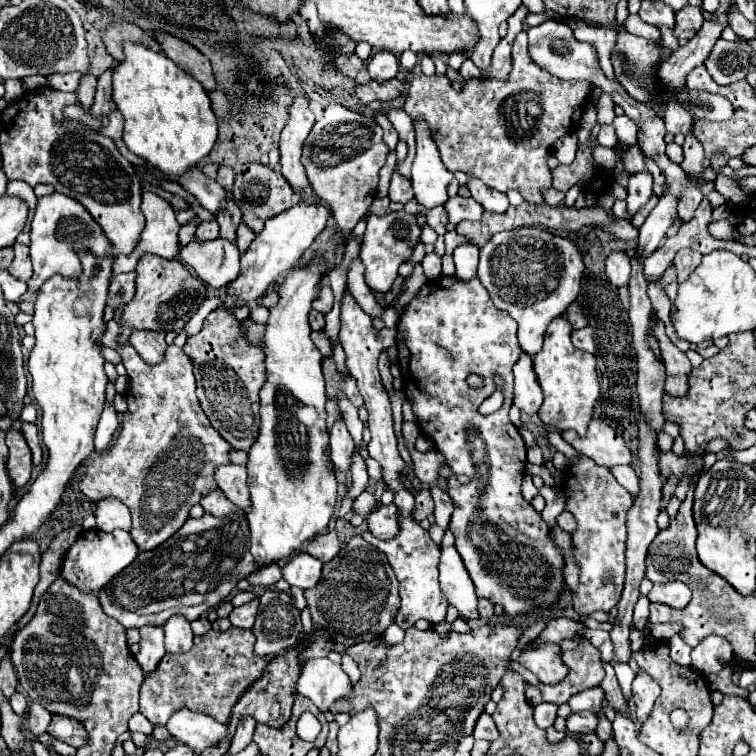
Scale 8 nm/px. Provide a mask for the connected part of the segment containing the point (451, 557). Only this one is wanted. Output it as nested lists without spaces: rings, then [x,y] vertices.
[[[454,546],[442,548],[440,556],[440,590],[450,606],[454,606],[464,620],[478,620],[476,602],[478,596],[474,592],[474,584],[466,574],[460,554]]]

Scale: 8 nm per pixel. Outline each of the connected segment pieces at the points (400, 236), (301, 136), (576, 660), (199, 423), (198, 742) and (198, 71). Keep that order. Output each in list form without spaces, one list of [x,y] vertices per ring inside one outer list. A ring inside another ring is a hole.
[[[388,212],[384,216],[370,214],[366,220],[366,232],[362,236],[360,244],[360,260],[366,266],[366,284],[372,292],[388,292],[392,282],[398,278],[398,268],[404,264],[410,256],[414,246],[420,240],[420,226],[416,224],[412,214],[400,212]]]
[[[296,98],[290,108],[290,120],[280,134],[280,172],[304,204],[320,204],[320,198],[314,198],[314,190],[310,190],[306,168],[302,168],[302,146],[314,122],[308,100]]]
[[[574,638],[562,642],[562,660],[568,664],[570,674],[558,686],[544,686],[540,684],[542,698],[546,702],[564,704],[570,696],[600,686],[604,678],[600,650],[594,648],[586,638]]]
[[[116,320],[106,322],[106,330],[102,336],[102,342],[122,356],[122,362],[126,366],[126,372],[132,380],[130,390],[126,392],[128,398],[128,410],[122,420],[122,430],[116,438],[116,442],[102,454],[92,454],[84,478],[80,482],[80,488],[86,498],[98,502],[100,498],[118,498],[122,500],[130,512],[132,512],[132,538],[140,550],[154,550],[162,542],[166,542],[170,536],[176,534],[176,530],[182,528],[182,524],[188,520],[188,512],[194,504],[198,504],[208,492],[212,492],[216,486],[214,482],[214,470],[222,464],[230,464],[230,444],[212,428],[210,420],[206,418],[198,398],[196,398],[196,378],[194,378],[194,362],[190,362],[190,356],[186,356],[182,348],[168,346],[166,358],[160,364],[146,364],[142,362],[142,356],[126,342],[126,346],[118,346],[118,334],[120,324]]]
[[[186,708],[174,712],[166,722],[166,728],[176,740],[188,744],[196,752],[218,746],[218,742],[226,740],[228,734],[228,724],[218,724],[214,718],[190,712]]]
[[[162,32],[156,34],[156,40],[162,44],[164,54],[172,62],[176,62],[186,74],[194,76],[208,92],[218,88],[210,60],[204,54],[200,54],[198,50],[194,50],[194,46],[190,46],[190,44],[182,42],[180,38],[174,38],[170,34],[162,34]]]

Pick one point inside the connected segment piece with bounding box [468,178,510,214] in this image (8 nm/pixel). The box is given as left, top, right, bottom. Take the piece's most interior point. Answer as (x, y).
(492, 200)

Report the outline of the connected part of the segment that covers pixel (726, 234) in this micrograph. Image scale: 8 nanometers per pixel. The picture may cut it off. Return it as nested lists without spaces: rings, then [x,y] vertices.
[[[727,219],[712,222],[708,226],[708,231],[714,238],[722,238],[722,240],[734,240],[734,234],[736,234],[734,224]]]

